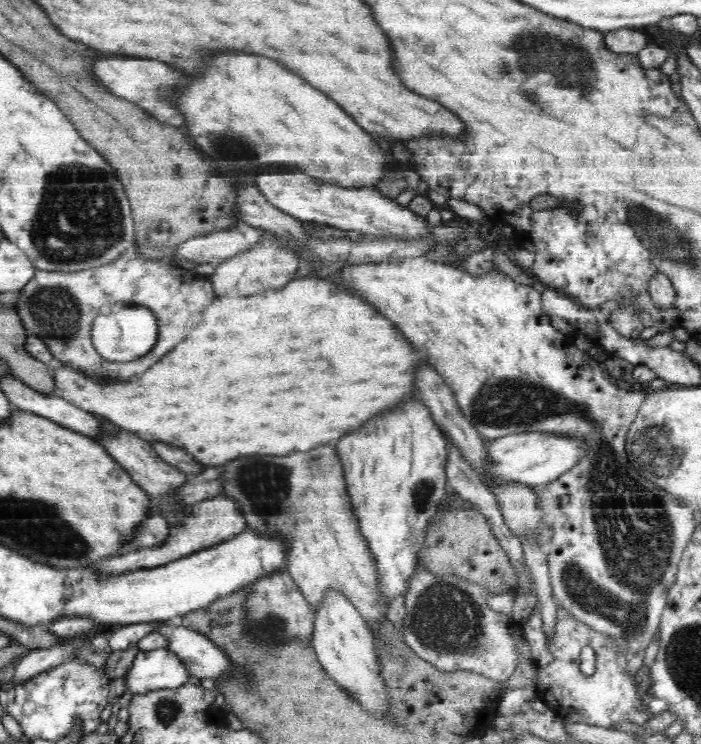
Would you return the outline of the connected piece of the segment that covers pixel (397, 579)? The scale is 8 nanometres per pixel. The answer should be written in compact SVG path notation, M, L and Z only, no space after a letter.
M410 400L410 402L406 402L402 408L390 412L390 414L376 416L376 418L368 420L360 430L344 436L344 438L338 442L339 464L341 464L343 468L347 490L350 490L349 497L354 498L354 511L358 522L362 522L362 534L366 534L366 538L370 538L370 546L374 546L374 554L378 554L378 562L382 562L382 574L386 574L386 578L382 578L382 586L386 586L386 594L390 594L390 598L396 598L398 594L402 594L403 590L408 589L408 582L411 580L413 572L415 571L415 552L421 545L427 523L430 522L432 518L435 518L435 512L438 511L439 503L448 494L448 491L445 490L447 484L445 466L447 463L448 448L446 436L433 421L432 411L429 407L422 406L418 400Z

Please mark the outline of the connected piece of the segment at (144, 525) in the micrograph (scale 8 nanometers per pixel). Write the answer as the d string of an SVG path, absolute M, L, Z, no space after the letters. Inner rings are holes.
M152 513L144 522L141 522L139 529L134 531L132 538L118 551L118 555L129 553L141 548L160 546L170 532L170 525L166 517L161 513Z

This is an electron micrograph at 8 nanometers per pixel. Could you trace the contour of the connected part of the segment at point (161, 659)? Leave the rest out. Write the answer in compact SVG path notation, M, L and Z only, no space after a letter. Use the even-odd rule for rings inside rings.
M158 648L137 653L132 668L123 678L126 693L142 695L154 690L178 690L188 684L189 671L177 652Z

